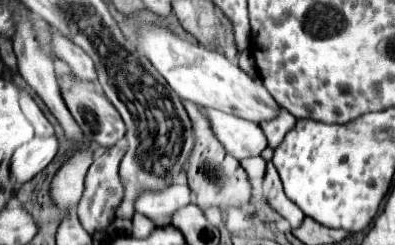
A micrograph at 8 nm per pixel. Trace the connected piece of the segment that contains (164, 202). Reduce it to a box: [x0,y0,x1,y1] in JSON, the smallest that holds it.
[135,183,191,227]

